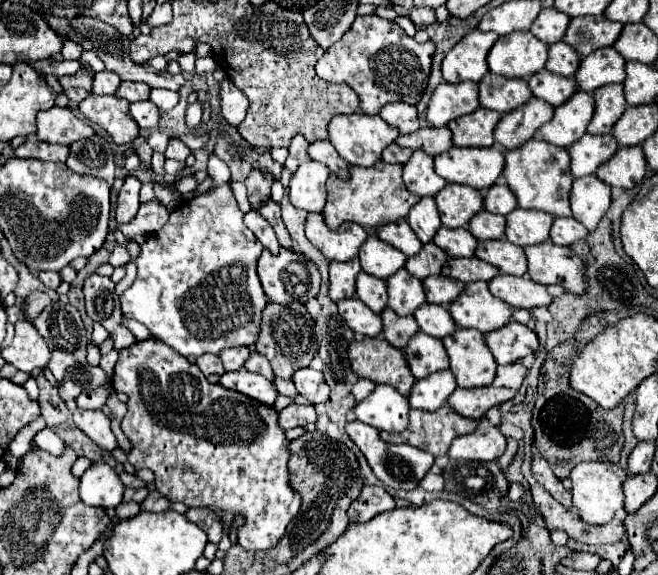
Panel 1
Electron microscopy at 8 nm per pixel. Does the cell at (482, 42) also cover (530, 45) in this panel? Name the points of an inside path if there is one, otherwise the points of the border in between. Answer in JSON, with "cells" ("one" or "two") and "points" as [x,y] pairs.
{"cells":"two","points":[[490,72],[487,65],[487,57],[489,51],[493,48],[493,45],[499,40],[500,36]]}

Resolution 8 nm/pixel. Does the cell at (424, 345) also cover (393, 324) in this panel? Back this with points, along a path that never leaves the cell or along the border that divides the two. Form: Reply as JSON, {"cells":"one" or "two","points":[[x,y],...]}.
{"cells":"two","points":[[403,350],[407,348],[409,341],[412,340],[412,338],[420,330]]}

